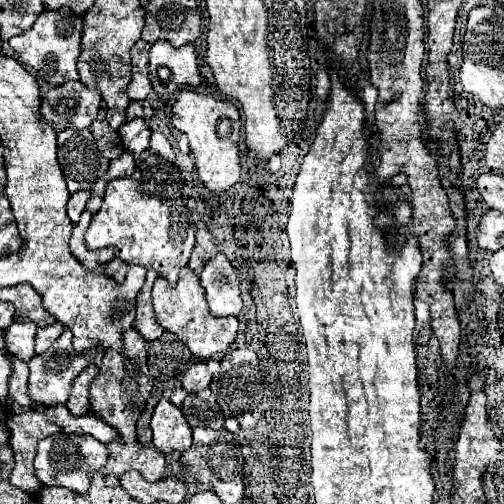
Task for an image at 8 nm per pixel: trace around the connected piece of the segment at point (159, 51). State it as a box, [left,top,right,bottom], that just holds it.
[150,40,202,96]

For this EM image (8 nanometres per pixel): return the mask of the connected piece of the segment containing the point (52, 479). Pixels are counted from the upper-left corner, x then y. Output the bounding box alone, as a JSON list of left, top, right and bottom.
[34,432,108,494]

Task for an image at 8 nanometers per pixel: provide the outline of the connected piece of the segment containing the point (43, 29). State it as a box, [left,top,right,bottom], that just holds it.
[8,8,82,86]

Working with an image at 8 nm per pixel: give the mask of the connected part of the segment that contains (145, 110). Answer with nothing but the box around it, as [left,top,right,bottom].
[126,100,154,120]

